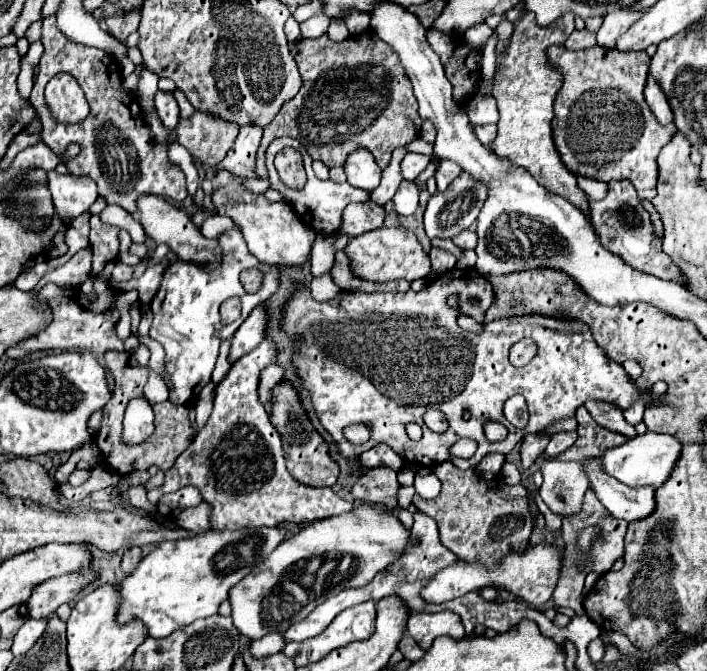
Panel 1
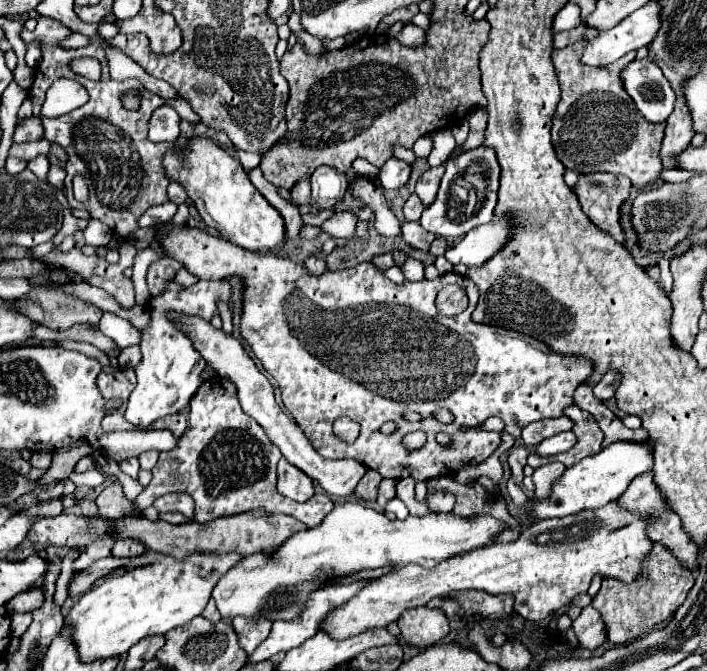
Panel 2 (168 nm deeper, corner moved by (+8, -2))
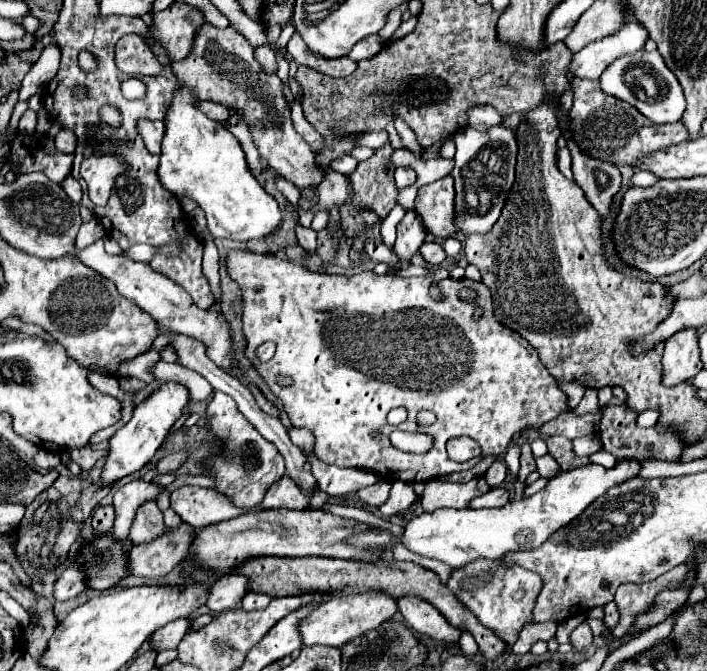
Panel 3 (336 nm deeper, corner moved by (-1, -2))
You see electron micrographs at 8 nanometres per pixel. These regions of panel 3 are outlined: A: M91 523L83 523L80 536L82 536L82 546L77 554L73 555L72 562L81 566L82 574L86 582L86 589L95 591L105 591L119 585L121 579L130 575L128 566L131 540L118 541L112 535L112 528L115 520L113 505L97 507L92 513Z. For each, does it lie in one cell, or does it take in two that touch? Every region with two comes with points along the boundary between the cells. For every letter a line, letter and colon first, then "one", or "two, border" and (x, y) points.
A: two, border (91, 522), (93, 530), (98, 535), (110, 531)

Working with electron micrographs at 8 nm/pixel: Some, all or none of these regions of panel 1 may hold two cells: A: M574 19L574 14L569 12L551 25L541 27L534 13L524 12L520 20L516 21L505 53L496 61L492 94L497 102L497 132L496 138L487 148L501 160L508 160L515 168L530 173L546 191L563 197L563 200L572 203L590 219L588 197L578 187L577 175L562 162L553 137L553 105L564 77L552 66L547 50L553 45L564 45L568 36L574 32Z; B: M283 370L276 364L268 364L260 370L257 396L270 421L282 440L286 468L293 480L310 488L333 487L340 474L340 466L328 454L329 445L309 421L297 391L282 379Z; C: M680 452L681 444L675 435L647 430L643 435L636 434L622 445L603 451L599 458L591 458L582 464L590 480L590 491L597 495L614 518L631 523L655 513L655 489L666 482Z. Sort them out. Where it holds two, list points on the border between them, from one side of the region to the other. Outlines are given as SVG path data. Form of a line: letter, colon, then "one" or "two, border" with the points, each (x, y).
A: one
B: two, border (283, 380), (272, 390), (270, 414)
C: two, border (599, 458), (598, 467), (621, 483), (628, 486), (649, 485), (655, 488)

